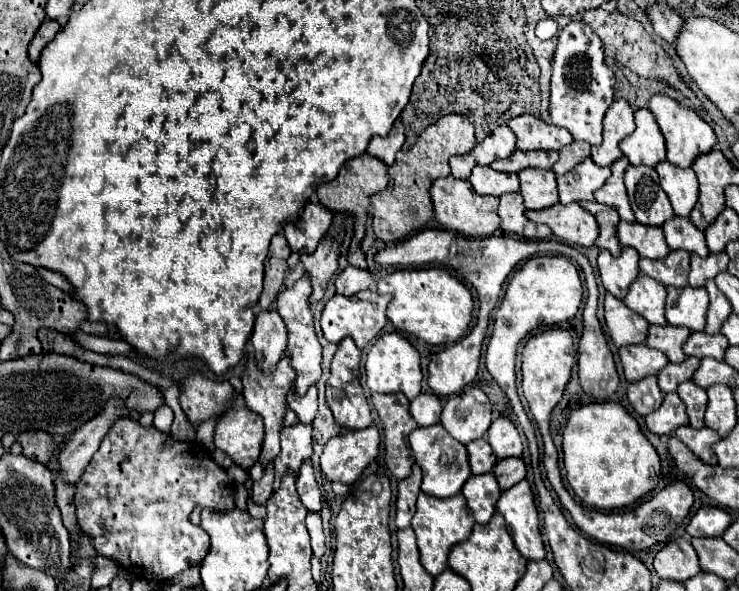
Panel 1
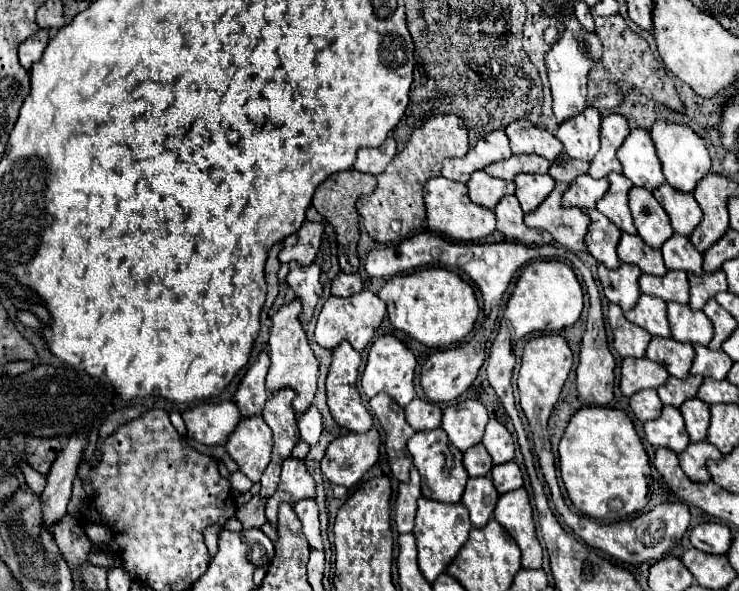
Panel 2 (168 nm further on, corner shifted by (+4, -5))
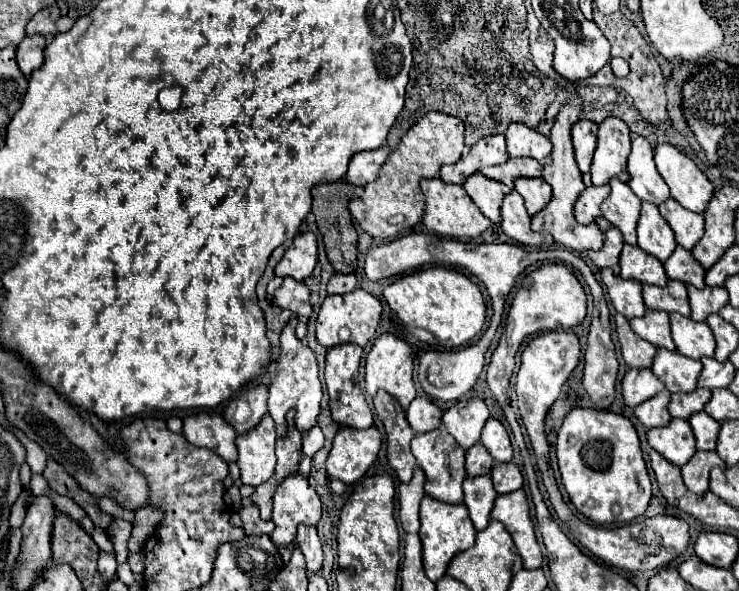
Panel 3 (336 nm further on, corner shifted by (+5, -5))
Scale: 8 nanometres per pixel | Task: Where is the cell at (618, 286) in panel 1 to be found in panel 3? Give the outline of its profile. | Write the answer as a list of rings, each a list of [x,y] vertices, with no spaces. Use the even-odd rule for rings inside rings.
[[[601,269],[601,279],[607,285],[613,307],[627,319],[643,317],[647,307],[641,297],[641,283],[633,279],[621,279],[611,269]]]

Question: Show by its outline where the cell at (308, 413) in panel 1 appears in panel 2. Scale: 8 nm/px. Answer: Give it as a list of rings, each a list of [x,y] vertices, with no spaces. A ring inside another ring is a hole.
[[[312,405],[308,407],[306,415],[296,415],[298,421],[298,429],[300,429],[300,437],[308,443],[314,445],[322,433],[322,417],[318,413],[318,409]]]

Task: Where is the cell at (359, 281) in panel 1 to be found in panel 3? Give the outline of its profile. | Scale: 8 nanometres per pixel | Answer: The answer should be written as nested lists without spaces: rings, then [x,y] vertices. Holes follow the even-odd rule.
[[[335,273],[335,275],[329,279],[329,283],[327,283],[327,291],[329,291],[331,295],[345,295],[345,293],[353,291],[355,287],[357,287],[357,279],[355,279],[353,273],[349,273],[349,275]]]

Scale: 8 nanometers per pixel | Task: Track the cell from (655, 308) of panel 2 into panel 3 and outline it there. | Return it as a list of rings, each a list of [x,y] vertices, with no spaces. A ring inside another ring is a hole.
[[[647,311],[645,317],[631,319],[629,321],[631,329],[643,337],[645,341],[653,343],[655,347],[663,347],[669,351],[675,351],[675,343],[671,339],[671,329],[669,329],[669,315],[663,311]]]

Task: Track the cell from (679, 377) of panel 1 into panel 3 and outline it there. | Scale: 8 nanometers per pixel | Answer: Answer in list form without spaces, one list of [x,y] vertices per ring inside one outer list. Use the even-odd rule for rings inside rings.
[[[695,389],[693,393],[679,393],[679,395],[671,395],[671,403],[669,403],[669,411],[673,417],[677,419],[689,419],[691,415],[703,411],[703,407],[709,403],[711,399],[711,391],[707,389]]]

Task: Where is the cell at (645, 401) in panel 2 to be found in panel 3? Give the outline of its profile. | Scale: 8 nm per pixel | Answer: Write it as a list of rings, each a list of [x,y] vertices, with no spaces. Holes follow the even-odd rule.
[[[665,389],[663,393],[655,395],[653,399],[637,405],[637,407],[635,407],[637,419],[639,419],[647,429],[665,427],[665,425],[671,421],[671,415],[669,415],[669,411],[667,411],[669,397],[671,397],[671,393]]]

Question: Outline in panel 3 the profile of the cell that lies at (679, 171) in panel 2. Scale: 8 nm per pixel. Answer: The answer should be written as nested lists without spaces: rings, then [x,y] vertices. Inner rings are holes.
[[[667,143],[655,147],[655,163],[671,189],[671,197],[693,213],[705,213],[715,189],[697,165]]]

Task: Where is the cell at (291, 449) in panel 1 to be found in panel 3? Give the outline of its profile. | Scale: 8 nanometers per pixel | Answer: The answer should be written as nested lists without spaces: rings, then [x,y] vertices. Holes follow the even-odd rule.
[[[291,475],[285,479],[273,497],[273,523],[277,525],[271,541],[277,547],[295,543],[301,523],[315,527],[321,521],[321,501],[305,477]]]

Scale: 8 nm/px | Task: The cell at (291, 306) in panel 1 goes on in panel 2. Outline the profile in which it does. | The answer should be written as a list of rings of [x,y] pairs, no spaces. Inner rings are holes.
[[[294,299],[292,303],[284,303],[278,309],[278,313],[272,317],[272,329],[270,329],[270,341],[268,341],[272,365],[266,377],[266,385],[270,393],[278,391],[280,387],[292,387],[296,391],[296,399],[292,403],[296,413],[304,413],[310,407],[316,393],[316,381],[318,381],[318,359],[314,357],[306,339],[306,331],[298,319],[300,311],[302,311],[300,299]]]

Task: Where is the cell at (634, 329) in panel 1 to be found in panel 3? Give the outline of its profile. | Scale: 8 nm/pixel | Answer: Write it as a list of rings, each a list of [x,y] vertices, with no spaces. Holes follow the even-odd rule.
[[[621,313],[615,315],[615,325],[617,325],[617,337],[621,343],[621,353],[625,363],[635,369],[649,369],[653,365],[653,357],[657,349],[649,341],[635,335],[629,327],[629,321]]]

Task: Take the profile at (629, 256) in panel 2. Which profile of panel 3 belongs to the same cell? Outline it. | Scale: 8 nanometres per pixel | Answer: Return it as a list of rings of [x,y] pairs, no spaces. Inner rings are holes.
[[[623,245],[621,251],[621,277],[623,279],[635,279],[639,283],[647,283],[647,285],[657,285],[663,287],[667,283],[667,275],[663,269],[663,263],[657,261],[655,257],[643,253],[639,247],[631,247],[631,245]]]

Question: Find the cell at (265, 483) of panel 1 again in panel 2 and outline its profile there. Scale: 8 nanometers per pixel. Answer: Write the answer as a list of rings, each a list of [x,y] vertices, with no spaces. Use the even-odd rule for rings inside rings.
[[[254,495],[252,501],[248,501],[246,505],[242,505],[242,507],[236,511],[236,517],[242,521],[244,529],[262,527],[262,525],[266,523],[264,505],[266,505],[266,499],[260,499],[258,495]]]

